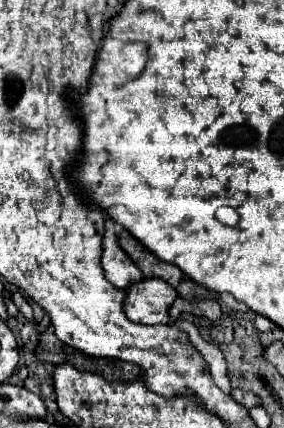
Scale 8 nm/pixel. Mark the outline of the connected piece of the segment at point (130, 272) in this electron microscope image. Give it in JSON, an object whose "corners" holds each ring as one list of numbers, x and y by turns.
{"corners":[[106,218,106,232,102,240,102,268,108,282,112,282,116,288,128,288,130,284,142,280,142,272,138,270,138,266,118,246,114,222,110,218]]}

